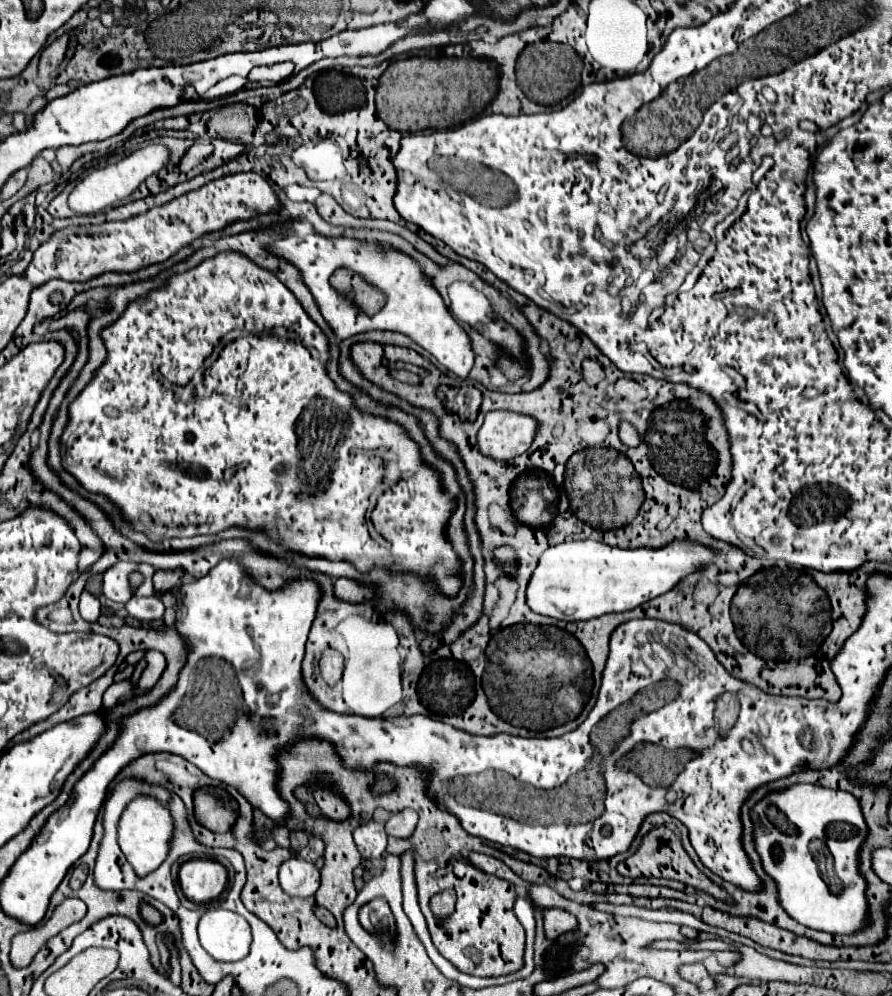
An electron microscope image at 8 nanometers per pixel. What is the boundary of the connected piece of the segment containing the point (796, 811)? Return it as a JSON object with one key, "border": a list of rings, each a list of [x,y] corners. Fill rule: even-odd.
{"border":[[[794,785],[780,793],[770,793],[756,805],[754,811],[758,817],[756,849],[762,857],[762,865],[764,865],[766,873],[772,875],[778,883],[780,903],[788,911],[788,915],[792,915],[798,923],[802,923],[810,929],[826,931],[832,935],[854,935],[854,933],[868,929],[868,925],[870,925],[868,899],[866,899],[868,883],[866,883],[864,875],[860,873],[860,851],[868,837],[868,825],[866,825],[858,799],[852,793],[840,791],[840,789],[826,789],[826,787],[818,787],[818,785]],[[820,841],[826,843],[830,855],[834,857],[832,869],[844,885],[840,893],[832,893],[820,875],[820,867],[818,867],[818,861],[820,861],[818,843]]]}

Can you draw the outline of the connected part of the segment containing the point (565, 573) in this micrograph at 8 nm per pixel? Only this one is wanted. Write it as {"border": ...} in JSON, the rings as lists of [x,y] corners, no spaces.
{"border":[[[590,539],[570,541],[544,551],[528,583],[526,597],[530,609],[540,615],[564,621],[584,621],[640,607],[676,587],[684,577],[712,565],[716,565],[716,551],[694,539],[674,539],[660,549],[640,547],[634,551]]]}

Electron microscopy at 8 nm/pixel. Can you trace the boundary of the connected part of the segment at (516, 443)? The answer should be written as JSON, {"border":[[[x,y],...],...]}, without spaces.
{"border":[[[490,411],[478,431],[480,451],[494,459],[512,459],[530,449],[540,423],[516,411]]]}

